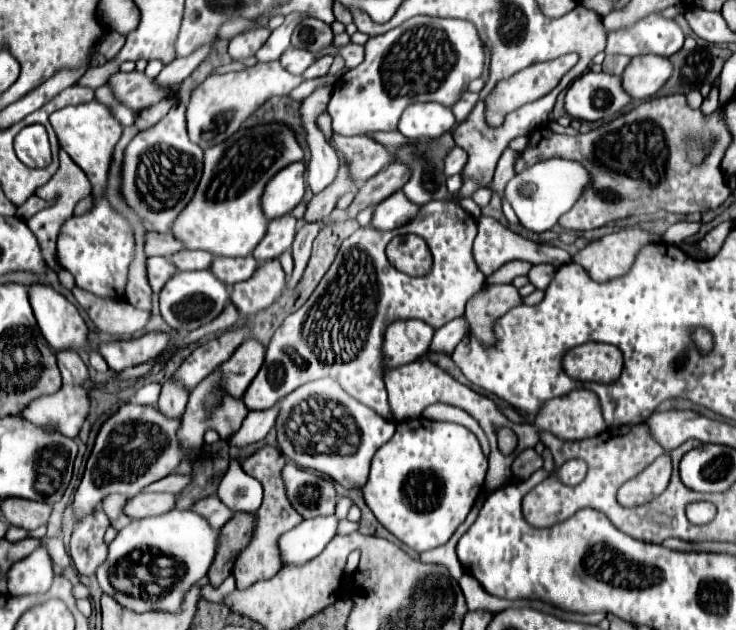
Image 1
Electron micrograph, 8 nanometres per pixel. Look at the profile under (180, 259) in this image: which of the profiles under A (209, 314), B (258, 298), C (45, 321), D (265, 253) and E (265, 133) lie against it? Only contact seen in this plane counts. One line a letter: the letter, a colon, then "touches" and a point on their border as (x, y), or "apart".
A: touches (193, 270)
B: apart
C: apart
D: apart
E: touches (201, 250)

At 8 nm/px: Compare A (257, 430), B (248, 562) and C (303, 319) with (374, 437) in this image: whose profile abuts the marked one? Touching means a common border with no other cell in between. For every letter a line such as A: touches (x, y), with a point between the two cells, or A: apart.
A: touches (277, 415)
B: touches (283, 454)
C: touches (345, 392)

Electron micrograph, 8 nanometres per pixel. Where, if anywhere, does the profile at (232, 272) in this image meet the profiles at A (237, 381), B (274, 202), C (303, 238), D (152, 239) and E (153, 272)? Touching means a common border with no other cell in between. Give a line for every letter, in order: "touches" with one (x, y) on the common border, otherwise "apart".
A: apart
B: apart
C: apart
D: apart
E: apart

